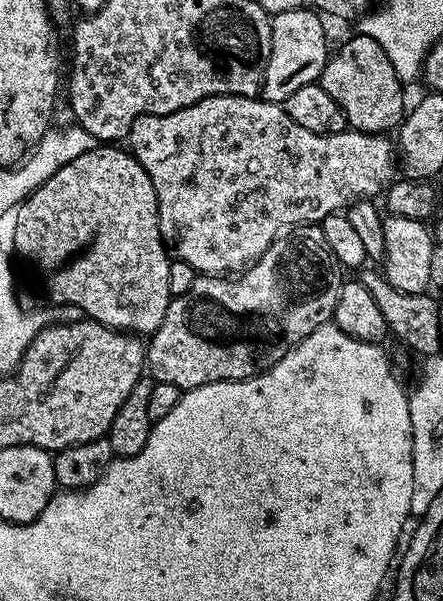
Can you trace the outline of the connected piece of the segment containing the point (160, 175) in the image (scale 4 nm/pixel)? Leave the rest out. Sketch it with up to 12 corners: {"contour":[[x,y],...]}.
{"contour":[[223,94],[138,116],[160,235],[235,276],[376,200],[383,134]]}

